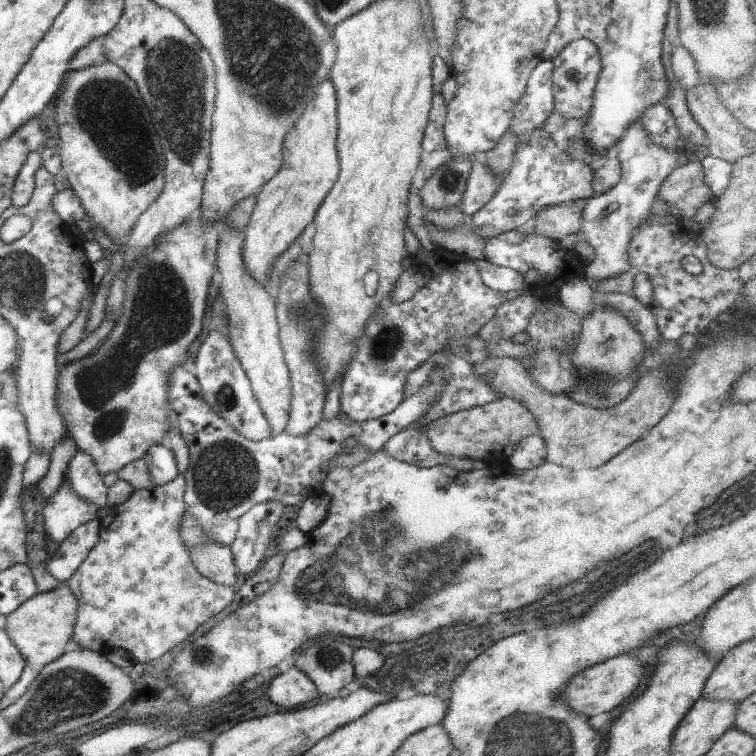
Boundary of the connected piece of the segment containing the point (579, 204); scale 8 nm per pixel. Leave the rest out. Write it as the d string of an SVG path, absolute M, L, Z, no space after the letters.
M583 200L544 207L532 220L532 232L559 242L578 234L582 228L583 208Z

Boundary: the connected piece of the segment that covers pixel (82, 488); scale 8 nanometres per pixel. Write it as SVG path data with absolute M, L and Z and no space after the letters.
M76 451L72 460L69 460L65 476L76 494L84 500L93 502L99 509L107 506L108 486L92 457L85 452Z

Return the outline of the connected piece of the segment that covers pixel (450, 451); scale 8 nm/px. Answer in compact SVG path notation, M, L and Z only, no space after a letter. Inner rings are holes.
M498 397L482 406L464 409L431 421L425 432L434 450L439 453L483 461L486 465L508 467L509 458L517 446L529 436L540 432L534 415L519 402Z

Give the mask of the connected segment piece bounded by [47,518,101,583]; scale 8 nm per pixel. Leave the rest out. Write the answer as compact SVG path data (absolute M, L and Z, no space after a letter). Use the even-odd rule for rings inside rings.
M93 518L90 522L75 528L62 544L54 548L47 562L47 569L56 580L66 583L79 569L88 553L96 546L100 527L100 519Z

